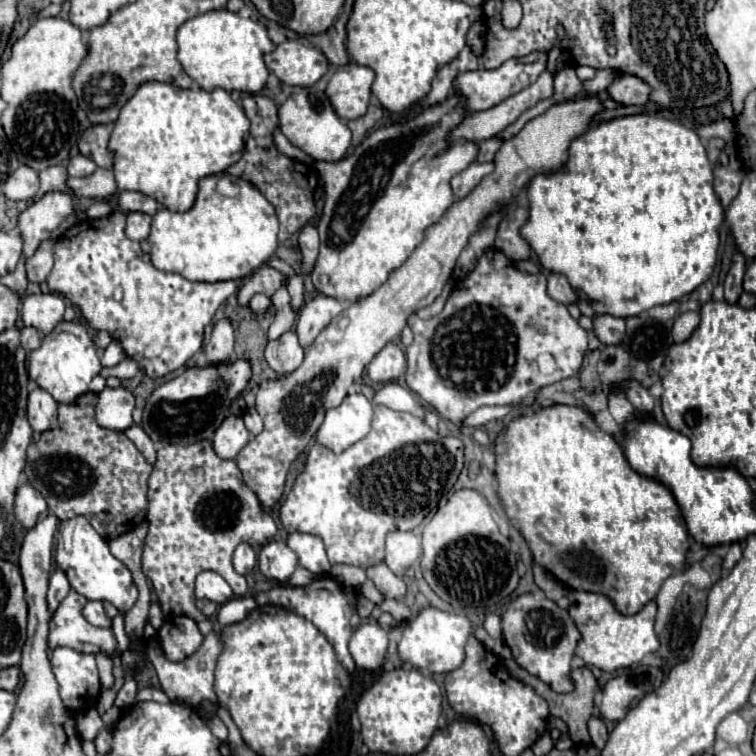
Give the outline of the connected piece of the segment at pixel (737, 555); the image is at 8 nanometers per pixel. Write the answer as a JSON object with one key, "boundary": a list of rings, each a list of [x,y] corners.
{"boundary":[[[731,543],[729,545],[729,551],[727,551],[725,559],[723,559],[723,567],[725,569],[731,569],[741,559],[741,555],[743,555],[743,545],[741,543]]]}

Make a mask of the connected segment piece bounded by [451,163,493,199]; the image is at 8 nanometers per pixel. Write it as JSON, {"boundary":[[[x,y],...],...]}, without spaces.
{"boundary":[[[471,163],[467,169],[463,169],[461,173],[457,173],[453,179],[451,179],[451,189],[453,189],[453,197],[461,199],[465,195],[469,195],[477,185],[479,181],[489,175],[493,171],[493,163]]]}

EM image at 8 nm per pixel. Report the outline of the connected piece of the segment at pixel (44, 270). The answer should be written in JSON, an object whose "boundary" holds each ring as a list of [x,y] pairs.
{"boundary":[[[45,239],[33,257],[29,257],[27,263],[27,277],[33,283],[43,283],[53,267],[53,247],[55,247],[57,239]]]}

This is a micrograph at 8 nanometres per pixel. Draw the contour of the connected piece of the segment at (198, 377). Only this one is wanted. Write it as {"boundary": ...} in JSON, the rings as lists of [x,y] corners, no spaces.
{"boundary":[[[233,359],[221,365],[187,367],[181,375],[161,383],[147,397],[141,427],[153,443],[191,445],[199,441],[211,441],[219,423],[227,417],[229,405],[245,391],[249,379],[249,359]]]}

